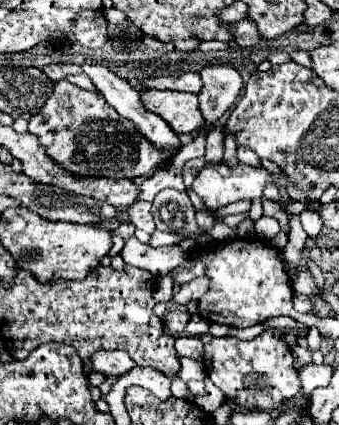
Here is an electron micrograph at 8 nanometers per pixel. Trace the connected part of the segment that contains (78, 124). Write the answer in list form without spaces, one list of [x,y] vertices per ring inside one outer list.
[[[65,80],[57,82],[49,100],[29,118],[29,132],[37,136],[47,156],[73,176],[137,178],[149,176],[161,162],[177,154],[175,148],[157,148],[143,138],[131,120],[121,118],[99,92],[77,88]]]

